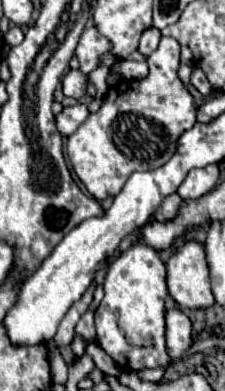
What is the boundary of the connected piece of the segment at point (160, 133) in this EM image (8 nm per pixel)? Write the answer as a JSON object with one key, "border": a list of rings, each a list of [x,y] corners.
{"border":[[[162,37],[158,49],[147,58],[149,73],[142,81],[122,81],[112,85],[102,107],[70,135],[66,151],[76,175],[98,201],[114,197],[134,171],[148,171],[164,165],[176,145],[176,137],[196,123],[196,107],[176,75],[180,45],[172,37]]]}

